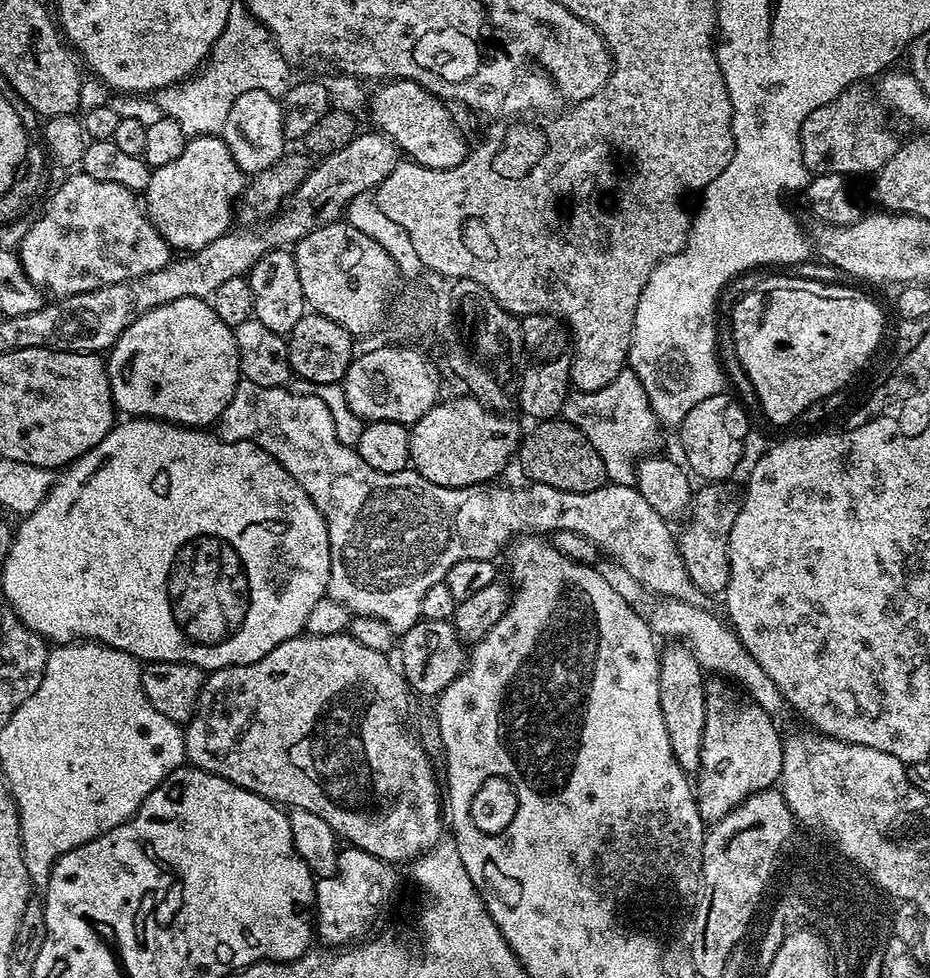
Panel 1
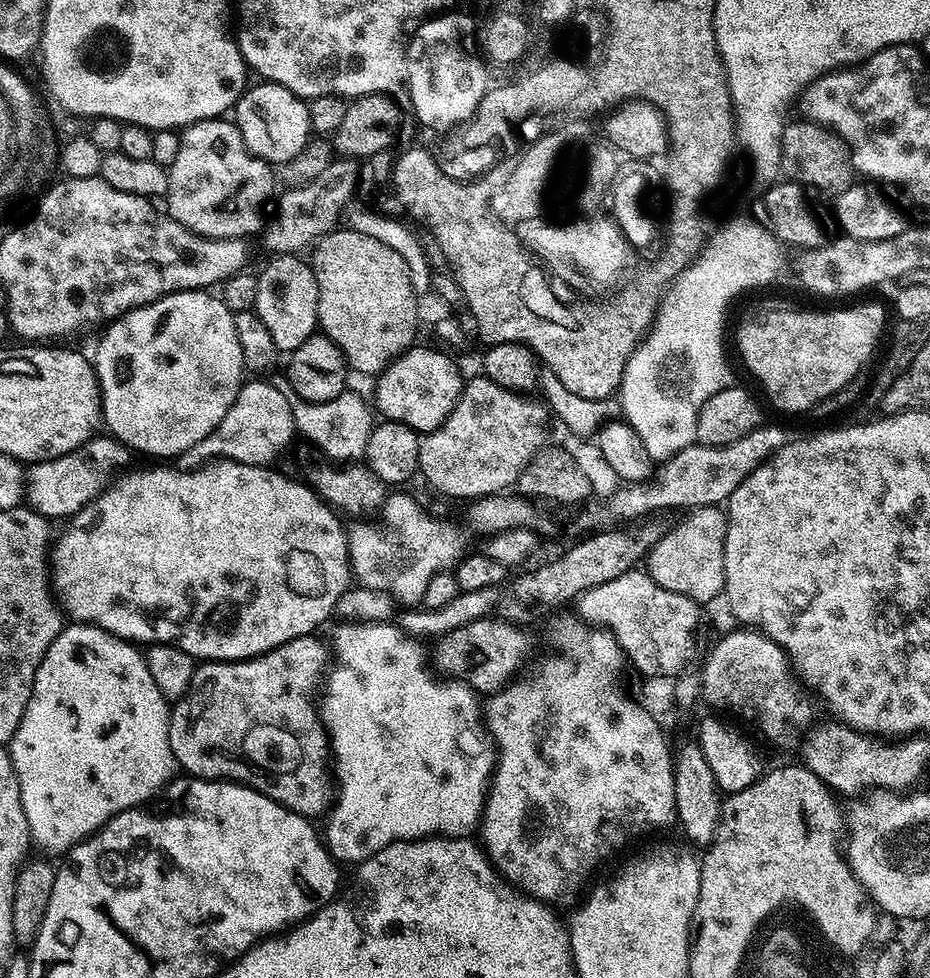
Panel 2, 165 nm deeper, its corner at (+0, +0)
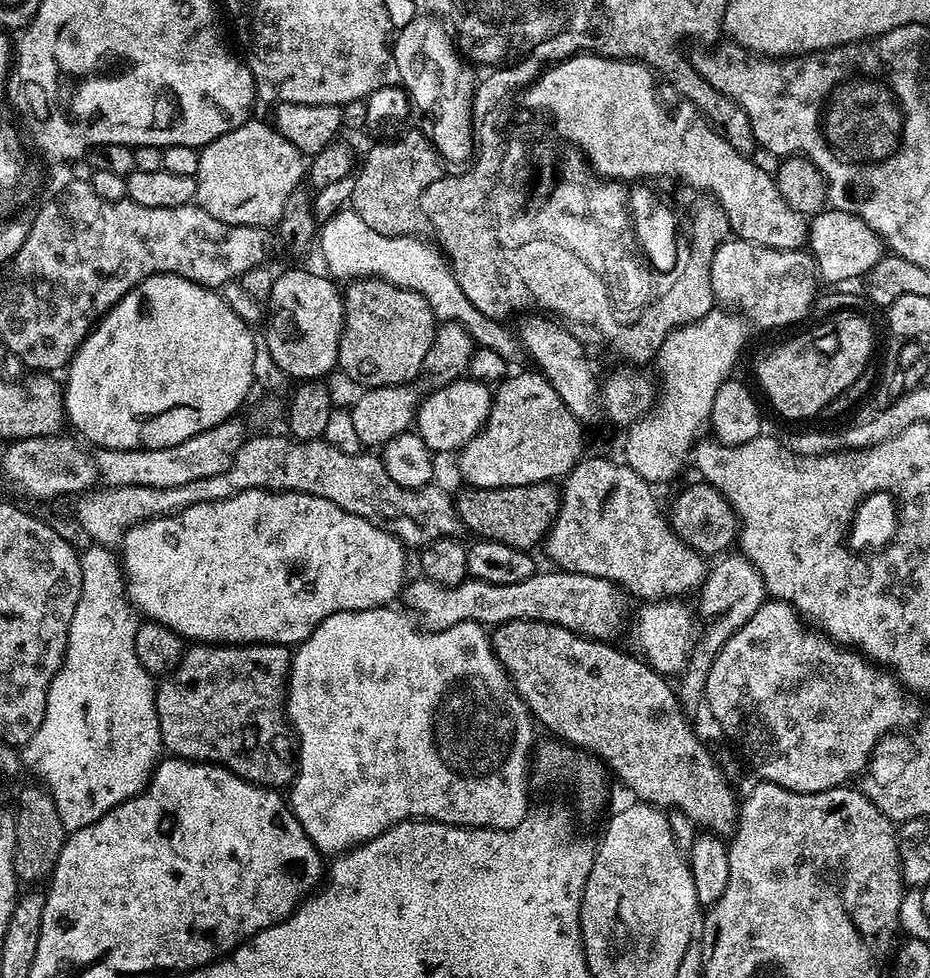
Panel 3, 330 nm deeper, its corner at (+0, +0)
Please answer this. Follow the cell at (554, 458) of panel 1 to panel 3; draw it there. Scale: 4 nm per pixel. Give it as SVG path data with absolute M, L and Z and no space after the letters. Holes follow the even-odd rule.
M555 483L527 484L526 486L514 486L513 488L473 488L461 487L460 493L455 493L456 513L460 516L461 525L469 528L473 537L482 540L497 540L506 542L506 546L514 546L525 550L532 550L547 537L556 521L556 515L560 509L561 489Z

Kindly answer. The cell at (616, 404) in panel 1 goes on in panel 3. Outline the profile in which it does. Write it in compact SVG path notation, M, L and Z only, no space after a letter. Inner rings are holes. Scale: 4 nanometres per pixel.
M351 210L335 212L331 218L323 221L318 228L318 244L324 247L324 264L328 267L326 272L329 277L340 282L351 282L357 278L379 278L388 280L399 288L422 294L422 298L426 298L430 310L436 315L437 321L462 326L466 330L466 334L470 334L473 345L486 350L494 350L494 354L499 354L503 360L509 362L520 359L523 361L526 353L524 347L520 344L517 333L513 329L511 332L507 328L509 326L507 323L482 314L482 310L478 310L478 306L474 306L470 302L470 298L466 298L466 294L462 294L462 286L458 286L458 282L454 278L447 259L442 255L441 249L436 246L431 248L427 243L429 243L427 239L414 236L383 236L378 234L377 231L370 230L369 226L366 226L365 222L358 218L358 214Z

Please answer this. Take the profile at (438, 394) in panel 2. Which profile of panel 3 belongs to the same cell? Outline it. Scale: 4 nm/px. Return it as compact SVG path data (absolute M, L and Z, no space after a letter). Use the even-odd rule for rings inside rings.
M461 378L442 386L420 401L414 421L415 431L426 442L433 454L465 448L482 431L492 409L493 389L481 380Z

